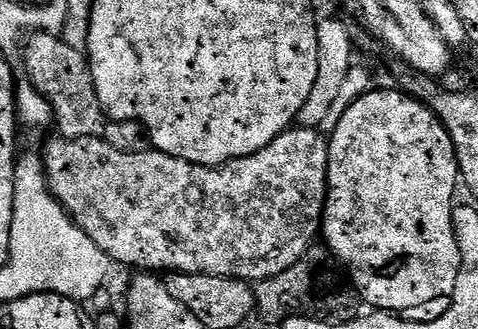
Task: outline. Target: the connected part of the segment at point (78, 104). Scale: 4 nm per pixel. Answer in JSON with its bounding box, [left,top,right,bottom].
[24,33,106,139]

